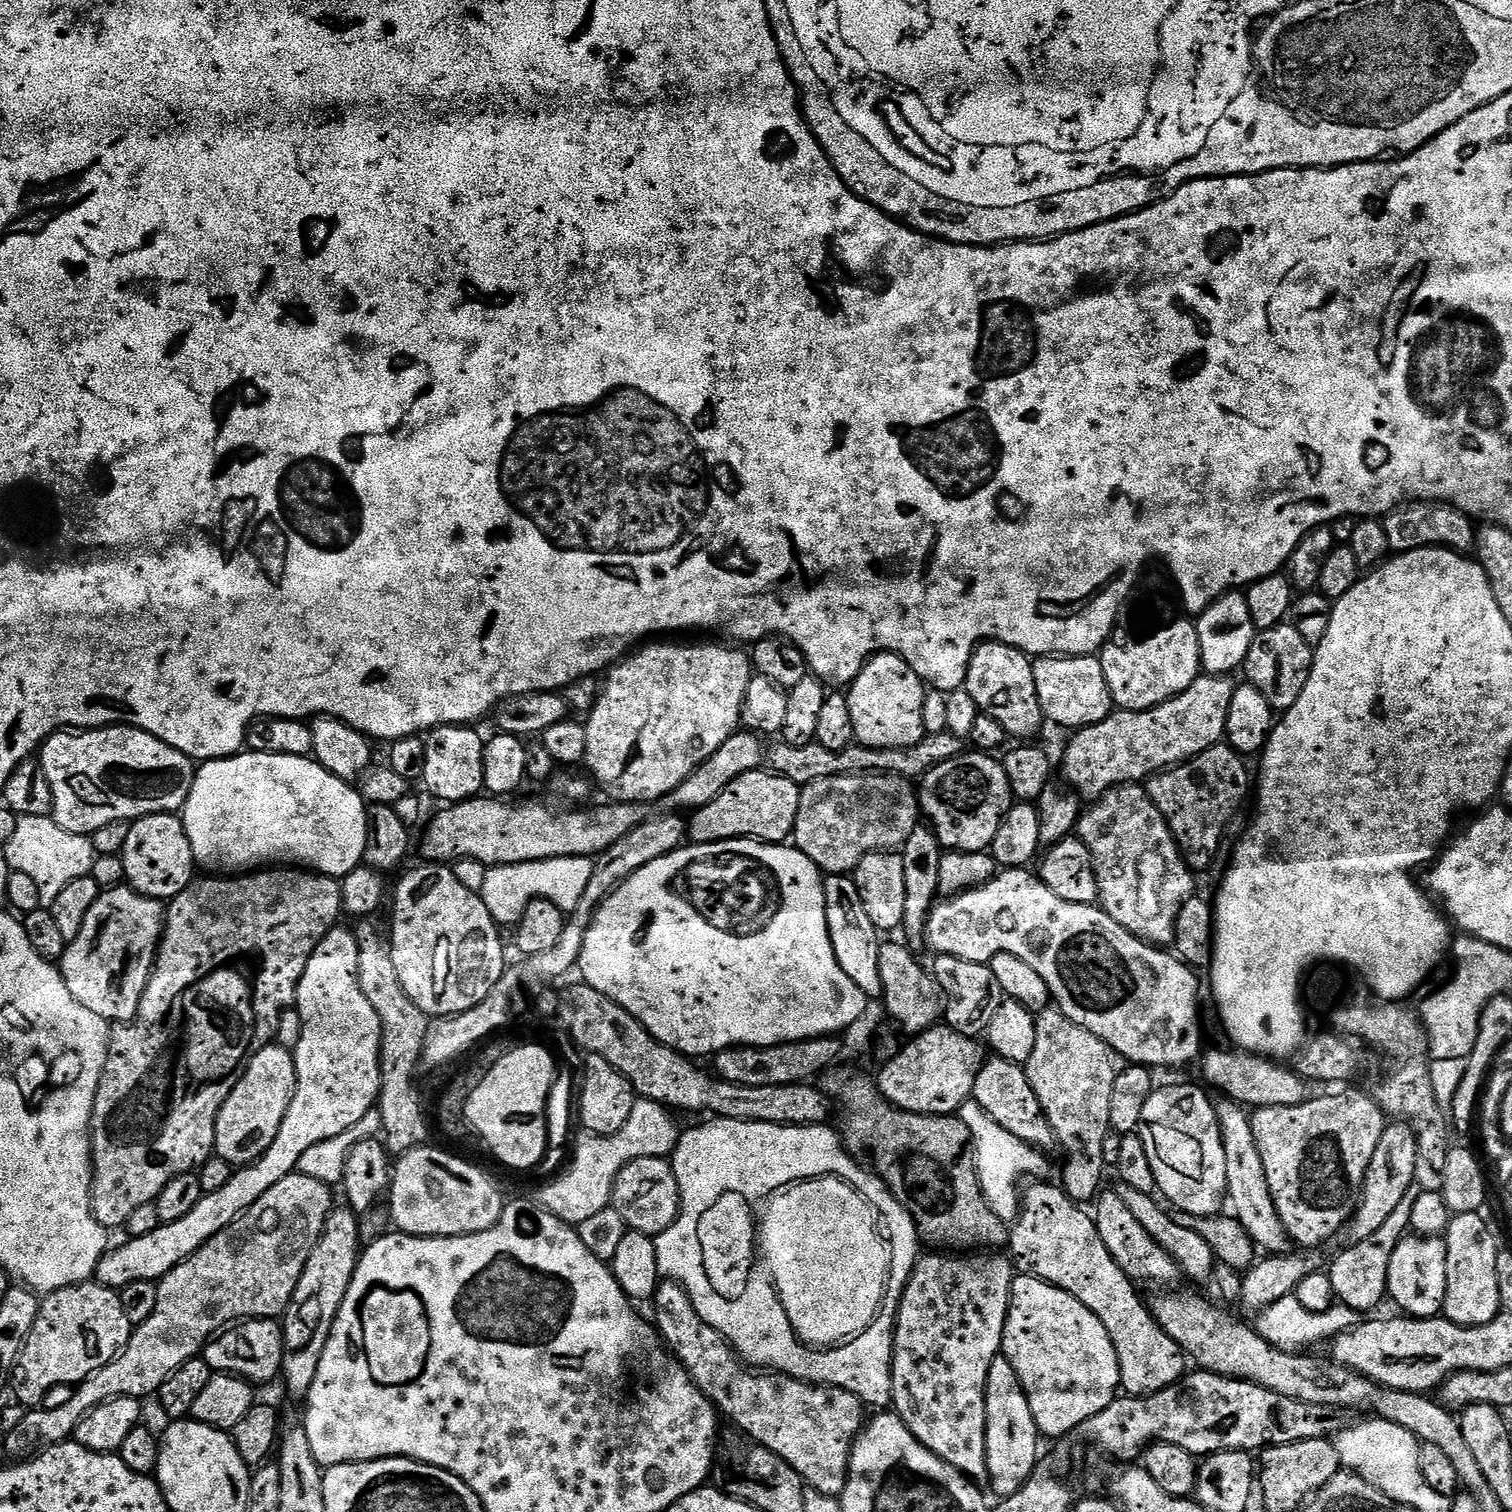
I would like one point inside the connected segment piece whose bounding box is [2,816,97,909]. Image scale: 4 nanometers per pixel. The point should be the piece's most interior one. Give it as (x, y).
(38, 848)

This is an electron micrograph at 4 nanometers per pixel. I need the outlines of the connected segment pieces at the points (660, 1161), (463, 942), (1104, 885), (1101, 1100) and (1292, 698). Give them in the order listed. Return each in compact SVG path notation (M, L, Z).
M665 1157L638 1158L618 1174L610 1205L627 1222L629 1229L657 1237L671 1226L680 1212L680 1191L671 1163Z
M424 862L421 865L421 868L416 868L401 878L400 885L397 888L395 885L394 895L390 900L390 943L394 970L398 970L398 982L402 982L402 990L406 990L406 994L423 1010L425 1016L457 1016L459 1012L481 1004L502 978L506 961L504 944L500 941L501 929L494 918L490 918L490 910L486 910L486 902L482 902L480 893L466 890L466 886L462 886L462 882L454 878L451 867L440 862Z
M1135 783L1119 784L1116 788L1111 788L1095 803L1083 809L1078 835L1086 850L1090 850L1100 891L1099 907L1103 908L1106 914L1110 914L1110 918L1114 918L1118 926L1122 926L1133 936L1139 936L1144 943L1153 946L1171 945L1176 938L1178 910L1194 894L1194 873L1176 845L1166 818L1162 818L1158 806L1154 806L1148 796L1147 787Z
M1049 1006L1043 1012L1036 1016L1036 1037L1034 1038L1034 1054L1030 1054L1028 1063L1023 1065L1024 1073L1028 1075L1030 1086L1034 1090L1034 1094L1038 1098L1038 1102L1042 1106L1044 1116L1050 1122L1050 1126L1056 1135L1056 1144L1059 1147L1064 1147L1064 1152L1068 1155L1068 1161L1064 1164L1064 1181L1062 1187L1066 1195L1077 1202L1095 1201L1098 1193L1101 1191L1102 1185L1100 1183L1104 1180L1104 1171L1106 1165L1104 1162L1104 1155L1102 1154L1102 1146L1106 1142L1106 1138L1110 1135L1112 1123L1110 1122L1110 1094L1114 1094L1114 1082L1118 1078L1122 1067L1122 1057L1113 1050L1106 1042L1102 1042L1102 1038L1098 1038L1094 1034L1090 1034L1090 1030L1086 1030L1082 1026L1078 1026L1070 1018L1066 1018L1066 1014L1062 1014L1060 1009L1055 1006Z
M1285 622L1273 628L1262 628L1257 631L1254 642L1250 646L1250 654L1246 654L1243 675L1247 683L1252 684L1270 702L1273 713L1283 714L1298 702L1298 694L1306 690L1306 682L1312 669L1312 654L1314 648L1298 634L1296 625Z

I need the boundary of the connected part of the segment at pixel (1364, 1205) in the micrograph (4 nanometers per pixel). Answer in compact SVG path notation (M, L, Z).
M1392 1122L1385 1127L1382 1138L1378 1138L1378 1146L1374 1150L1374 1158L1370 1158L1370 1166L1366 1170L1364 1185L1360 1191L1360 1204L1356 1207L1356 1213L1351 1220L1344 1225L1344 1228L1334 1238L1335 1243L1340 1248L1349 1248L1358 1242L1366 1242L1376 1231L1380 1229L1390 1219L1390 1214L1394 1214L1395 1208L1406 1198L1408 1192L1413 1191L1412 1179L1416 1176L1416 1168L1420 1164L1420 1155L1416 1145L1416 1133L1412 1131L1412 1125L1407 1122Z

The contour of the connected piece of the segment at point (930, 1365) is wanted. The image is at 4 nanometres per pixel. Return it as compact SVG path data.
M928 1254L932 1256L921 1255L916 1261L914 1270L912 1271L912 1279L908 1285L904 1287L904 1293L900 1296L900 1308L896 1311L896 1330L892 1334L892 1403L897 1416L902 1418L902 1422L910 1430L910 1434L914 1434L914 1438L918 1438L918 1442L922 1442L922 1446L926 1446L926 1450L930 1450L942 1458L942 1462L946 1462L950 1466L954 1466L958 1471L967 1476L973 1482L984 1482L988 1479L988 1467L986 1466L986 1378L990 1374L990 1362L994 1362L994 1358L1001 1355L1002 1345L1004 1343L1004 1323L1008 1317L1008 1303L1012 1297L1012 1282L1014 1279L1014 1265L1007 1255L1004 1254Z

